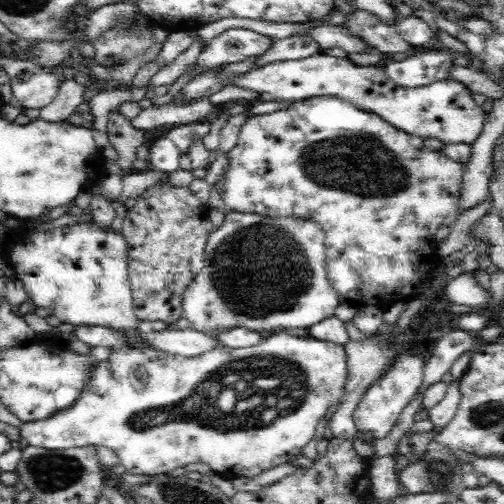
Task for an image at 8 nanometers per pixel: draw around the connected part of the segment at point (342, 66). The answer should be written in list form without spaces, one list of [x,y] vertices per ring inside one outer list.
[[[324,53],[314,54],[310,58],[302,58],[302,60],[286,60],[282,62],[271,62],[266,66],[259,66],[257,69],[248,72],[246,76],[236,76],[230,80],[230,84],[240,86],[240,88],[248,88],[258,92],[261,97],[267,97],[272,102],[296,102],[305,98],[317,96],[332,96],[342,100],[350,101],[350,104],[362,109],[366,112],[373,112],[406,134],[422,138],[423,140],[438,140],[443,146],[448,144],[467,144],[472,146],[476,142],[476,138],[482,132],[487,113],[482,111],[470,90],[461,82],[454,79],[442,80],[442,82],[434,82],[430,86],[422,86],[420,88],[402,88],[396,86],[387,76],[385,70],[380,66],[369,65],[359,66],[350,63],[346,57],[337,58]]]

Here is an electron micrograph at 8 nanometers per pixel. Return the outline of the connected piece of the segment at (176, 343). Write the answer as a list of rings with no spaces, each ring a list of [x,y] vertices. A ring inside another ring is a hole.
[[[147,326],[142,329],[140,331],[142,339],[146,339],[152,348],[184,358],[202,356],[204,352],[212,352],[214,348],[221,345],[216,337],[208,336],[192,328],[183,330],[176,327],[172,330],[166,328],[159,332],[151,331]]]

